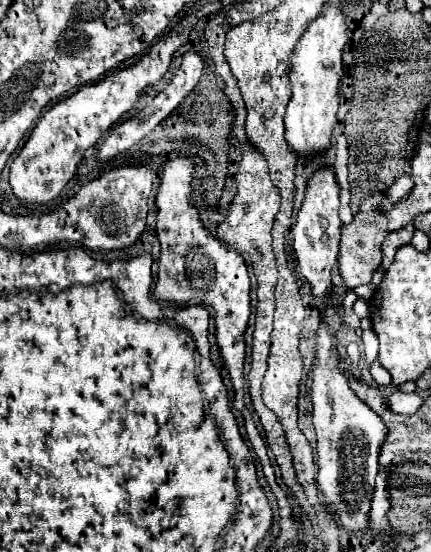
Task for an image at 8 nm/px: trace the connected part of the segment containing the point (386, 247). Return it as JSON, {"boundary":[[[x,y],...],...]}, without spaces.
{"boundary":[[[409,222],[407,226],[403,226],[403,228],[399,228],[399,230],[393,230],[393,232],[385,238],[385,242],[383,242],[383,246],[381,246],[381,248],[383,248],[383,262],[381,262],[383,270],[387,270],[389,264],[393,264],[395,252],[397,252],[401,246],[405,246],[405,244],[411,242],[413,232],[415,232],[415,226]]]}

